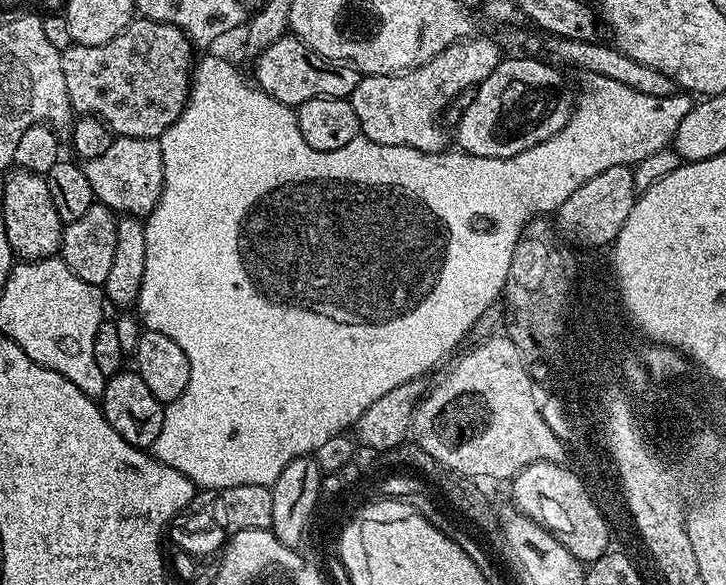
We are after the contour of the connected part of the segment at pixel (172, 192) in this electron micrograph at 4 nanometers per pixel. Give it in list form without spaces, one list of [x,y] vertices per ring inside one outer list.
[[[208,56],[201,64],[199,61],[194,68],[194,75],[188,93],[188,105],[182,110],[180,117],[165,130],[164,135],[159,137],[158,140],[161,160],[159,160],[159,163],[162,165],[162,187],[160,199],[156,201],[156,206],[146,218],[144,225],[144,233],[146,234],[146,274],[142,274],[140,297],[135,302],[140,324],[147,331],[166,334],[166,338],[174,338],[174,342],[178,342],[178,346],[182,346],[182,354],[186,354],[186,362],[190,362],[190,382],[186,382],[186,390],[182,390],[182,394],[178,398],[174,398],[165,407],[164,417],[162,418],[162,430],[158,434],[156,441],[152,443],[151,451],[156,459],[163,462],[166,466],[186,474],[186,478],[190,478],[192,483],[200,490],[204,490],[204,488],[219,490],[222,488],[233,488],[234,486],[271,486],[279,478],[279,475],[282,474],[282,470],[286,469],[288,463],[293,462],[300,456],[312,456],[318,450],[318,446],[322,446],[322,442],[327,442],[330,437],[341,435],[345,430],[351,429],[355,425],[357,418],[371,404],[378,402],[378,398],[382,398],[382,394],[402,386],[408,380],[421,377],[424,374],[422,373],[424,370],[430,369],[443,356],[450,355],[463,340],[464,335],[475,326],[476,319],[487,310],[488,306],[497,297],[499,299],[505,291],[514,248],[519,243],[528,221],[533,217],[539,217],[541,214],[555,213],[560,204],[566,202],[566,198],[570,198],[570,194],[574,194],[574,190],[578,190],[578,186],[582,186],[582,182],[594,178],[594,174],[602,174],[602,170],[610,170],[610,166],[622,166],[623,164],[635,166],[642,158],[650,158],[650,154],[669,147],[673,143],[673,136],[681,125],[683,118],[690,113],[694,105],[691,99],[688,99],[690,101],[676,100],[677,98],[661,99],[658,96],[638,94],[638,90],[630,90],[630,86],[622,86],[622,82],[614,82],[610,78],[602,76],[592,74],[586,80],[588,81],[585,82],[584,89],[578,92],[578,99],[575,101],[572,116],[566,122],[566,126],[562,130],[558,130],[558,134],[554,134],[546,142],[542,142],[538,146],[530,146],[530,150],[522,150],[522,154],[517,156],[511,156],[510,158],[482,158],[481,156],[474,156],[470,160],[467,152],[459,150],[423,152],[422,150],[414,150],[410,146],[386,146],[382,142],[370,142],[361,135],[354,137],[350,142],[346,142],[346,146],[342,146],[338,150],[330,150],[329,152],[314,150],[306,142],[306,138],[302,138],[302,130],[298,130],[298,118],[289,105],[270,98],[270,94],[266,94],[258,86],[253,86],[251,83],[248,85],[244,81],[243,74],[230,61],[223,60],[220,56]]]

